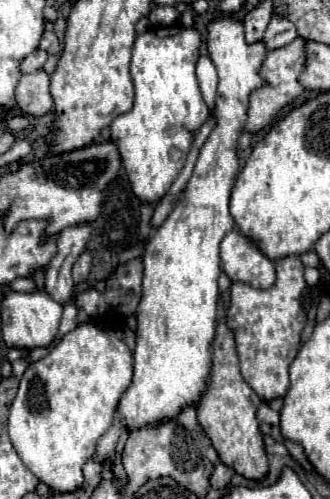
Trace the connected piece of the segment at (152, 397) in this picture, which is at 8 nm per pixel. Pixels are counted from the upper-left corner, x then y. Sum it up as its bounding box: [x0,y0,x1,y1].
[117,16,267,432]

